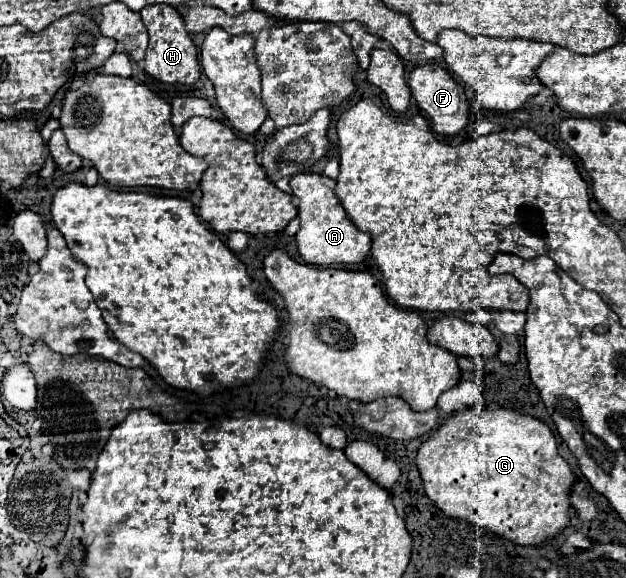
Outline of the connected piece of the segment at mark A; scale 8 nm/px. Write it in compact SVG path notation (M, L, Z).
M297 173L291 177L289 185L293 189L293 197L297 199L301 229L295 235L299 253L307 263L313 265L335 265L335 263L361 263L371 249L371 235L359 231L339 199L333 193L335 179L329 179L319 173Z

